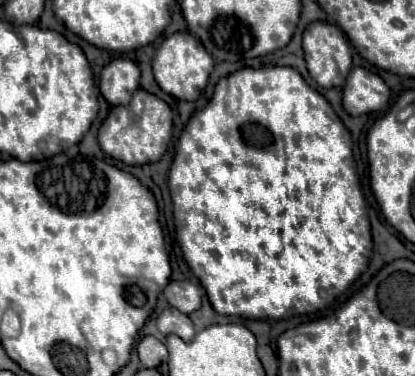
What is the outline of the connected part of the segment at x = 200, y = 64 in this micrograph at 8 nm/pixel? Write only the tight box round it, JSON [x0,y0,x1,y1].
[152,32,214,100]

